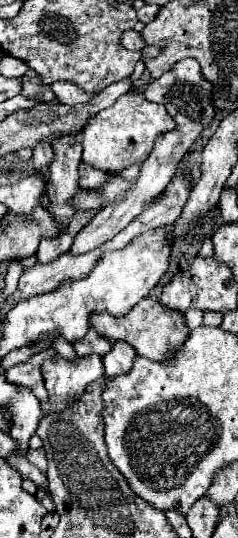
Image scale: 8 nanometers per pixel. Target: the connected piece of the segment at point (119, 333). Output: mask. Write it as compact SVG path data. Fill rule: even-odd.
M143 298L137 306L133 306L125 316L111 316L111 314L93 314L91 316L91 326L105 336L111 342L123 340L129 342L139 356L145 356L149 360L163 360L165 354L171 348L179 348L185 338L189 336L189 328L185 324L185 316L181 312L165 308L157 298ZM175 340L181 340L175 344Z

